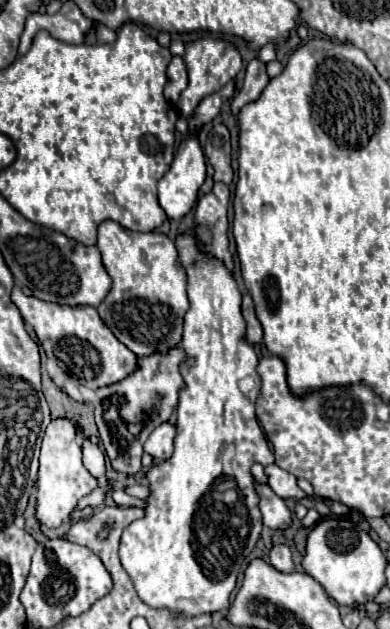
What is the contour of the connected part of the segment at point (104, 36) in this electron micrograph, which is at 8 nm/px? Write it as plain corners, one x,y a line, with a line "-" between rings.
94,22
96,24
96,34
98,34
98,44
110,44
110,42
114,42
116,40
116,32
114,30
110,30
110,28
106,28
104,24
100,24
100,22

